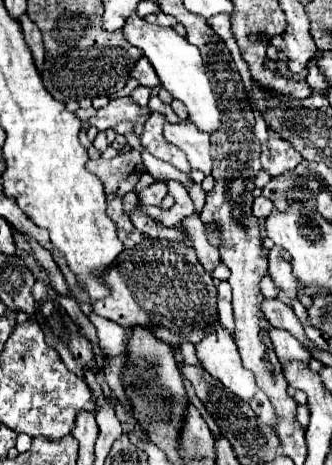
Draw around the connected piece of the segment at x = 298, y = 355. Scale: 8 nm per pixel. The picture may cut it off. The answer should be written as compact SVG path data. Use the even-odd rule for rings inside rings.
M269 325L267 335L269 335L269 339L271 339L273 347L275 347L277 357L283 363L289 363L289 361L305 361L305 363L309 363L309 359L311 359L309 351L305 347L301 347L301 343L291 333Z

